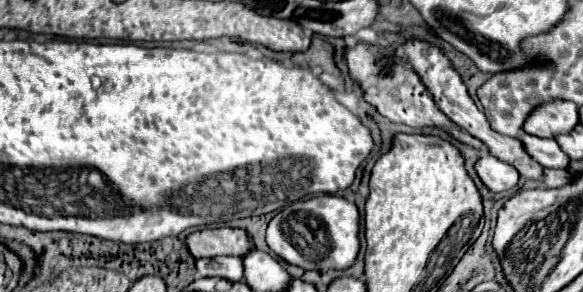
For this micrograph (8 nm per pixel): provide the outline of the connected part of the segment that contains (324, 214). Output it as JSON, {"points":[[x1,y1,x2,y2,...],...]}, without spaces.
{"points":[[315,195,301,199,277,211,267,227,269,249,285,263,297,265,301,269,345,269,353,265,359,253,359,211,355,203,335,195]]}

